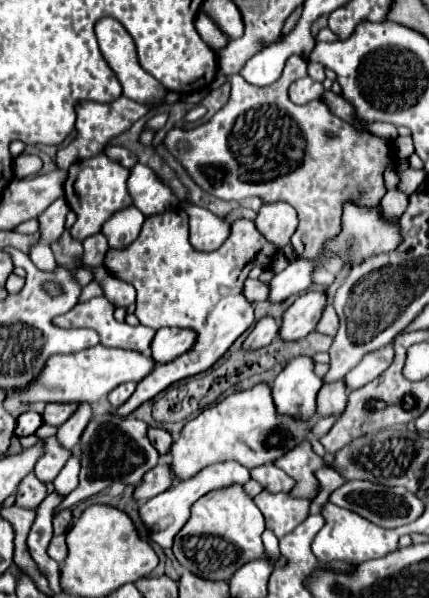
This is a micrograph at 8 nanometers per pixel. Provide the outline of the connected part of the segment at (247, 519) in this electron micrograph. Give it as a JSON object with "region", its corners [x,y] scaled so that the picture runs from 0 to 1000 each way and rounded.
{"region":[[[541,811],[476,828],[457,844],[448,844],[448,861],[429,885],[406,898],[401,921],[420,945],[443,952],[452,962],[490,972],[536,972],[564,945],[615,928],[606,901],[615,885],[615,865],[587,831],[573,828],[564,811]]]}

